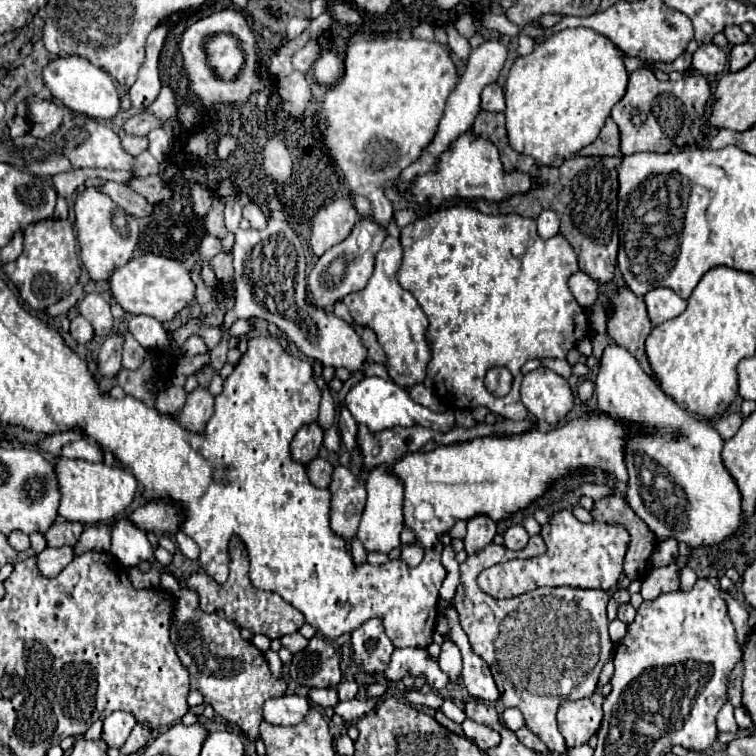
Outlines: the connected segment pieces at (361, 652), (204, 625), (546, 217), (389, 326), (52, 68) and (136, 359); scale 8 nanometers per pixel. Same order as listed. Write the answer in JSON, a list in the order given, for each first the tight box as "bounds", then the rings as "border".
[{"bounds":[352,618,394,674],"border":[[[370,618],[352,632],[352,648],[356,664],[368,674],[378,674],[386,668],[394,646],[384,632],[380,618]]]},{"bounds":[170,588,286,740],"border":[[[182,588],[174,598],[176,606],[170,636],[180,660],[190,670],[190,690],[198,690],[204,696],[204,702],[212,704],[216,714],[238,724],[250,740],[256,740],[260,736],[264,702],[286,692],[284,678],[272,678],[264,654],[252,642],[240,638],[240,628],[234,622],[220,618],[218,614],[202,612],[196,590]]]},{"bounds":[536,210,560,240],"border":[[[544,210],[544,212],[538,216],[536,222],[538,222],[538,234],[540,234],[540,238],[548,240],[548,238],[552,238],[552,236],[558,234],[560,222],[558,222],[556,212],[552,212],[552,210]]]},{"bounds":[342,236,430,386],"border":[[[388,236],[382,244],[382,250],[376,254],[374,274],[368,280],[364,290],[348,294],[342,302],[348,306],[352,318],[356,324],[372,328],[378,336],[378,342],[382,344],[386,356],[388,356],[388,374],[390,378],[400,386],[412,386],[416,382],[422,382],[426,378],[426,366],[430,360],[430,348],[424,338],[424,332],[428,328],[426,314],[422,312],[416,298],[400,286],[396,280],[396,272],[402,264],[402,246],[396,238]]]},{"bounds":[42,54,120,120],"border":[[[78,54],[52,58],[42,68],[42,80],[44,80],[44,86],[52,92],[52,96],[58,98],[64,106],[68,106],[76,114],[82,114],[88,118],[94,116],[100,120],[110,120],[112,116],[120,112],[120,96],[116,92],[112,78],[104,70],[92,66],[90,60]]]},{"bounds":[122,332,146,370],"border":[[[122,332],[124,338],[124,350],[122,350],[122,366],[128,370],[136,370],[140,368],[140,364],[144,362],[146,350],[134,340],[134,336],[130,332]]]}]

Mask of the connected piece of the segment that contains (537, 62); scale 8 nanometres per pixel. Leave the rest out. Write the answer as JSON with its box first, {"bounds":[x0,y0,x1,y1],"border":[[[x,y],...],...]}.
{"bounds":[506,28,628,168],"border":[[[568,28],[550,36],[544,44],[536,46],[532,54],[514,60],[506,80],[506,130],[510,146],[526,156],[532,156],[544,166],[558,168],[570,154],[580,152],[592,144],[604,120],[610,116],[612,106],[624,96],[628,86],[628,72],[622,62],[622,52],[602,34],[588,28]]]}

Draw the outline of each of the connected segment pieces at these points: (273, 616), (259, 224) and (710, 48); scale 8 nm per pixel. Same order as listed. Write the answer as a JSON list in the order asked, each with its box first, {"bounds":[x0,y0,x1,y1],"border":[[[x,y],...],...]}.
[{"bounds":[258,592,304,638],"border":[[[258,592],[258,634],[268,638],[282,638],[298,632],[304,616],[274,592]]]},{"bounds":[244,202,268,228],"border":[[[254,202],[244,206],[244,218],[250,222],[252,228],[264,228],[268,224],[268,218],[260,212],[260,208]]]},{"bounds":[692,44,728,76],"border":[[[702,44],[692,56],[692,68],[702,76],[720,74],[726,66],[728,58],[716,44]]]}]

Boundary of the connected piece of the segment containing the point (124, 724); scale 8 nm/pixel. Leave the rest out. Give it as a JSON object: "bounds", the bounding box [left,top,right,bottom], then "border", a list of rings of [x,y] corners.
{"bounds":[102,712,136,748],"border":[[[112,712],[102,722],[104,742],[108,742],[110,748],[120,748],[126,742],[126,738],[132,732],[134,726],[136,726],[136,718],[132,714],[128,714],[128,712]]]}

